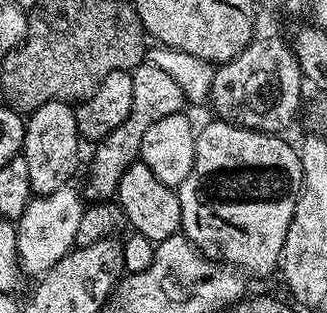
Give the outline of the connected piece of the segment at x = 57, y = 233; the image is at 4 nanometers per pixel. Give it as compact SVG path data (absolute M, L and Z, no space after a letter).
M70 184L59 188L59 192L30 198L27 208L23 208L23 216L16 219L17 257L26 275L40 276L47 273L56 262L63 260L63 256L74 249L79 220L83 220L87 205L82 191L75 187L76 185Z

